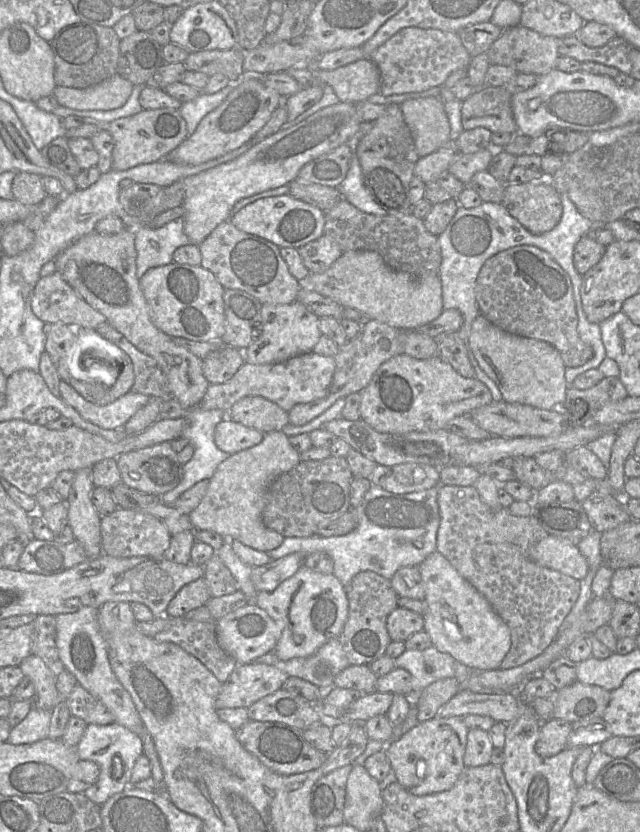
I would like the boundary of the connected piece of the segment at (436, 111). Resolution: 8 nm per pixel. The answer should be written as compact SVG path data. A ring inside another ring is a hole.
M439 97L409 99L400 105L419 157L427 156L451 141L444 102Z

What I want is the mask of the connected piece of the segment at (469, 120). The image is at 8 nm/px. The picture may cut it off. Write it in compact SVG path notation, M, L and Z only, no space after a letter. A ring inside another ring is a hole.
M504 86L479 88L462 101L463 129L483 127L492 133L518 133L512 111L512 96Z

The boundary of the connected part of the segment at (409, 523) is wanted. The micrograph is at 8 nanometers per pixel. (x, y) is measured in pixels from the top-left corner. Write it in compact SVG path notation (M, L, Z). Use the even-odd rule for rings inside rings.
M372 484L360 504L354 509L350 509L354 511L358 520L358 524L353 531L342 536L324 537L314 534L302 537L284 537L281 545L267 551L267 554L271 560L274 560L292 553L298 553L305 558L315 552L324 552L332 558L333 574L345 588L352 578L362 571L372 571L390 580L401 567L418 567L429 554L437 551L437 531L440 525L437 497L440 486L441 484L438 484L427 490L395 494ZM420 536L423 537L424 543L421 548L417 548L414 541Z

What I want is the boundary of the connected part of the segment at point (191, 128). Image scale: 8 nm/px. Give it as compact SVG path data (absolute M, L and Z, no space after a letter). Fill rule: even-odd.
M230 82L227 86L216 93L200 94L192 101L182 103L178 109L181 116L186 121L187 134L192 135L200 121L214 109L216 109L231 93L234 88L234 83Z

